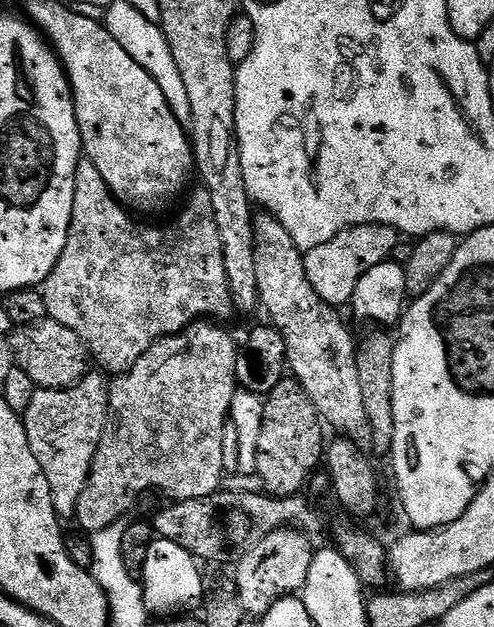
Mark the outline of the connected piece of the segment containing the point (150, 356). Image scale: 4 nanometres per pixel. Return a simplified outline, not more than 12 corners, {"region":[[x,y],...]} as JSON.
{"region":[[214,321],[109,384],[74,510],[216,494],[239,344]]}

